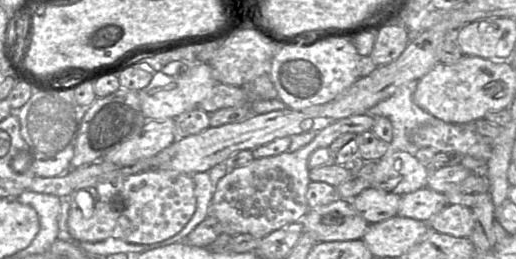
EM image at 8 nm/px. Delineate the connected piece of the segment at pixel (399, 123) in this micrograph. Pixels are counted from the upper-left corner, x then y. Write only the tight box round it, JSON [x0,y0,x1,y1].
[360,81,437,156]

